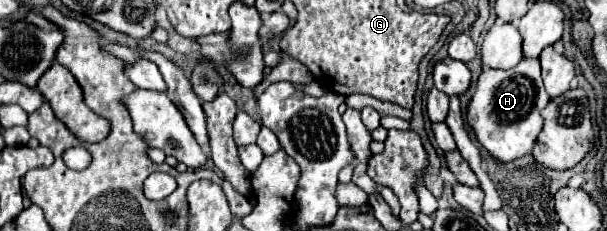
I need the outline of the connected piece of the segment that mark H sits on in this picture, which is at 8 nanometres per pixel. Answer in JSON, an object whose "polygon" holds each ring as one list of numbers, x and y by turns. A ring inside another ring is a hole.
{"polygon":[[523,58,509,70,485,68,467,108,467,124,475,130,477,140,489,150,491,156,499,162,511,162,531,152,543,128,541,110,549,100,551,98,545,92,537,58]]}

